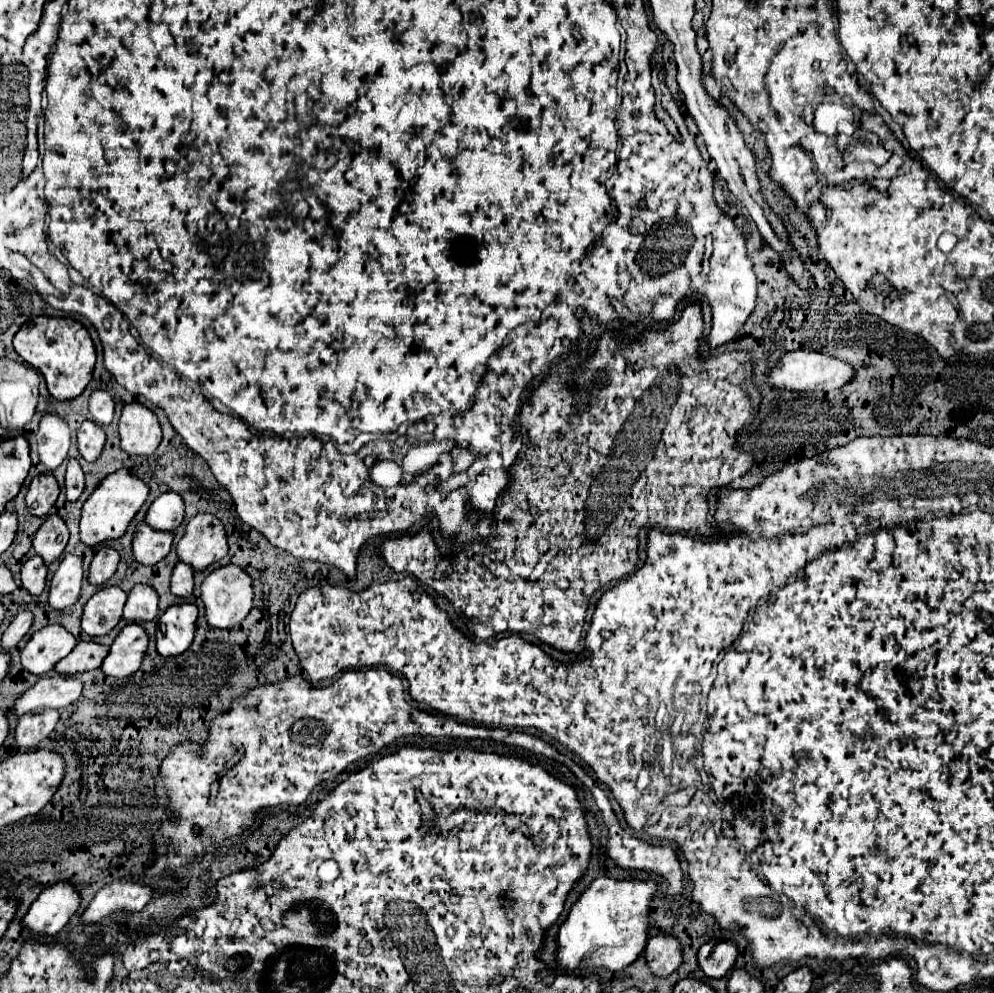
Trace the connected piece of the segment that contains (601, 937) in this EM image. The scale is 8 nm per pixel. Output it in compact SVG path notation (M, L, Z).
M599 875L571 907L569 917L559 929L559 965L571 971L579 967L605 967L617 971L631 965L647 945L651 901L655 891L657 883L651 879L613 879Z

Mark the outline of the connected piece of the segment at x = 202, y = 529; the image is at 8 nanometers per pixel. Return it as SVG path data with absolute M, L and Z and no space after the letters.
M197 513L177 545L179 559L195 571L205 571L229 551L223 523L211 513Z

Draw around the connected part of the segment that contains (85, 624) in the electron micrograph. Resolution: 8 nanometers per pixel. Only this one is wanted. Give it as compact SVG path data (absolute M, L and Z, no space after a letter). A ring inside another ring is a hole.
M105 587L97 591L83 609L81 627L87 635L107 635L121 619L127 593L119 587Z

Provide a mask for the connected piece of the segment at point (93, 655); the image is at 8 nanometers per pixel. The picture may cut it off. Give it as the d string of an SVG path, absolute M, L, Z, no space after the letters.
M79 641L75 649L55 665L55 671L61 675L75 675L91 669L99 669L103 659L107 657L109 647L93 643L93 641Z

